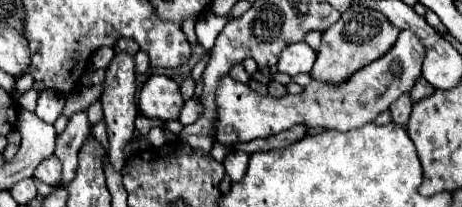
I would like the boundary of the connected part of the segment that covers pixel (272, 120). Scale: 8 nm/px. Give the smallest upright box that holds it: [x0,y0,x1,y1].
[217,29,425,145]

